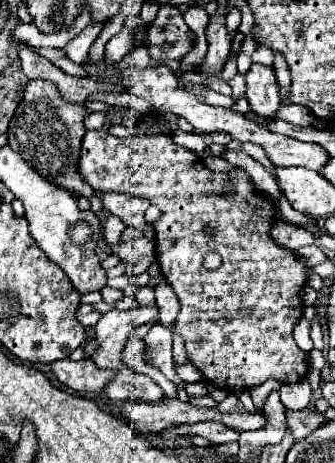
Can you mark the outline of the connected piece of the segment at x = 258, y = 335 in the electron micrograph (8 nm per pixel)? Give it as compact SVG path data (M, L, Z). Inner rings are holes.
M150 115L150 117L144 117L138 127L136 127L140 133L136 133L132 139L118 139L110 133L106 133L104 129L102 131L86 131L84 135L84 141L82 141L82 153L80 153L80 175L84 177L84 181L88 185L92 185L92 189L96 191L116 191L116 193L134 193L134 195L140 195L140 197L146 197L152 205L156 205L162 215L160 219L154 223L154 231L156 231L156 259L158 259L158 265L160 265L160 271L162 275L166 277L166 281L174 287L174 293L178 295L180 303L182 303L182 309L180 309L180 315L178 315L178 321L176 321L176 331L182 335L182 339L186 341L186 353L188 353L188 359L192 361L192 365L206 377L208 383L212 383L214 387L220 387L220 389L226 389L226 391L242 391L242 389L250 389L250 387L256 387L256 385L262 385L266 379L276 379L280 383L296 383L300 381L306 371L308 371L308 357L306 353L302 353L292 337L292 331L294 331L294 325L298 323L298 319L302 317L302 311L304 311L304 305L302 305L302 299L298 295L298 291L304 287L306 283L306 265L302 261L298 261L294 257L294 253L290 249L284 249L284 247L278 247L272 239L270 239L270 227L274 223L274 217L276 217L276 209L274 205L264 197L260 195L258 191L252 189L252 181L248 179L248 173L242 171L242 173L236 173L236 171L228 171L228 173L214 173L210 169L206 169L200 159L184 149L184 147L178 147L176 143L172 143L172 137L164 131L158 131L158 133L152 133L152 129L166 129L164 127L164 121L156 115ZM222 187L232 187L234 191L232 193L216 193L218 189ZM208 253L218 253L220 259L222 259L222 265L218 269L206 269L204 267L204 257Z

